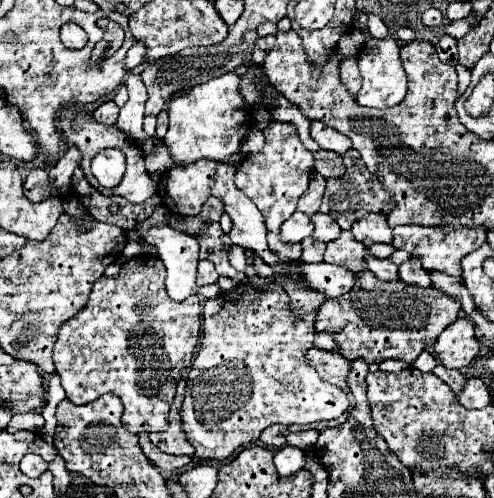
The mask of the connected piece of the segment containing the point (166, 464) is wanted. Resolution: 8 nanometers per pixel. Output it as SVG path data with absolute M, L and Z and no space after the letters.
M146 432L140 434L140 446L142 446L144 454L148 456L148 460L152 460L162 472L178 472L178 470L182 470L184 466L188 466L192 462L190 456L172 456L172 454L162 452L158 446L154 446L150 442Z

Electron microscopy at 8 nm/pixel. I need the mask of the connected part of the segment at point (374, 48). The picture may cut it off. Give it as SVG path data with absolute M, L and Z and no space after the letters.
M386 36L384 40L370 40L360 54L358 54L358 70L362 76L362 88L356 94L356 100L360 106L366 108L390 108L402 102L406 96L406 72L400 62L400 46L392 36Z

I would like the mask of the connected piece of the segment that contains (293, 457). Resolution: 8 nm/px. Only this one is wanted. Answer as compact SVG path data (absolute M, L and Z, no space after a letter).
M282 446L274 454L274 464L280 476L292 476L304 466L304 452L296 446Z

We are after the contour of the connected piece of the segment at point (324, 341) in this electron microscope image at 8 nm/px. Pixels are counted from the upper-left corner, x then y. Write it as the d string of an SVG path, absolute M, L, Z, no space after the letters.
M314 332L314 346L328 352L340 352L338 342L334 340L334 334L330 332Z

